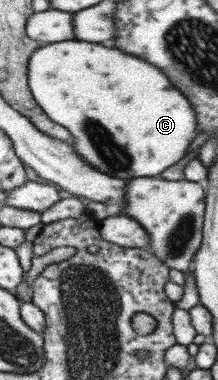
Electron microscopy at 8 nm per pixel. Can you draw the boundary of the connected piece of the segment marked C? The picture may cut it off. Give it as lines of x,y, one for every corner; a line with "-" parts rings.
77,39
41,44
30,57
28,86
49,119
69,129
75,139
72,143
75,152
87,164
114,178
131,180
163,173
187,155
197,135
197,113
189,99
171,85
169,77
145,59
113,48
111,44

